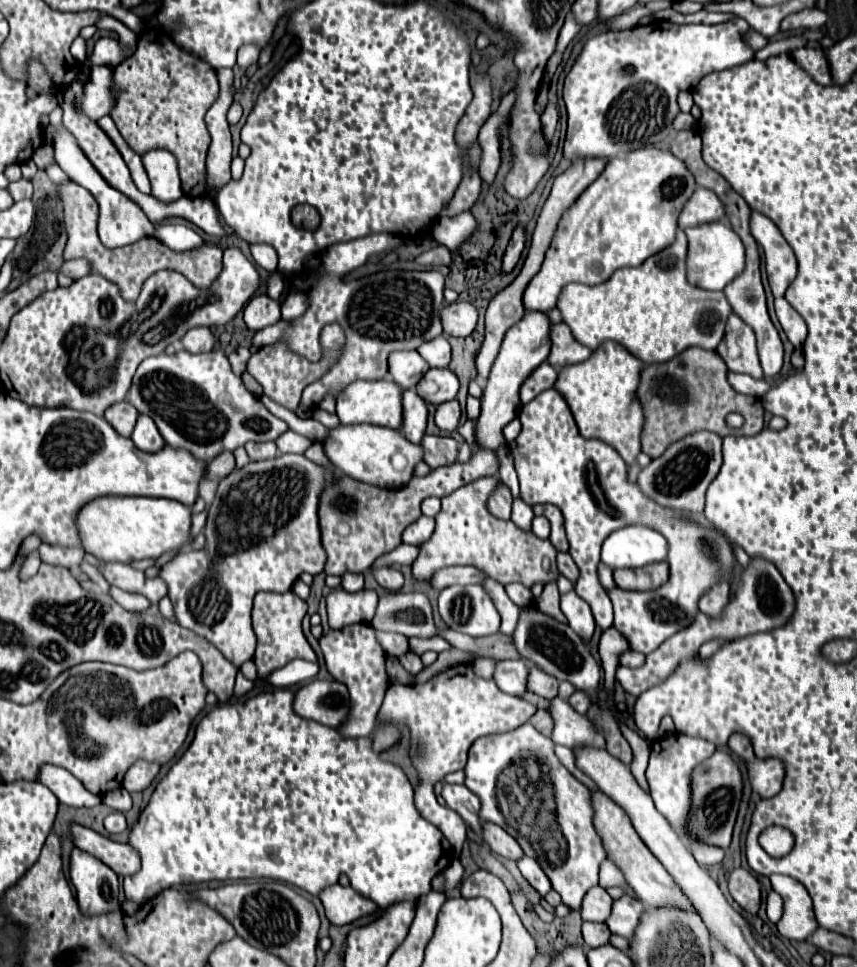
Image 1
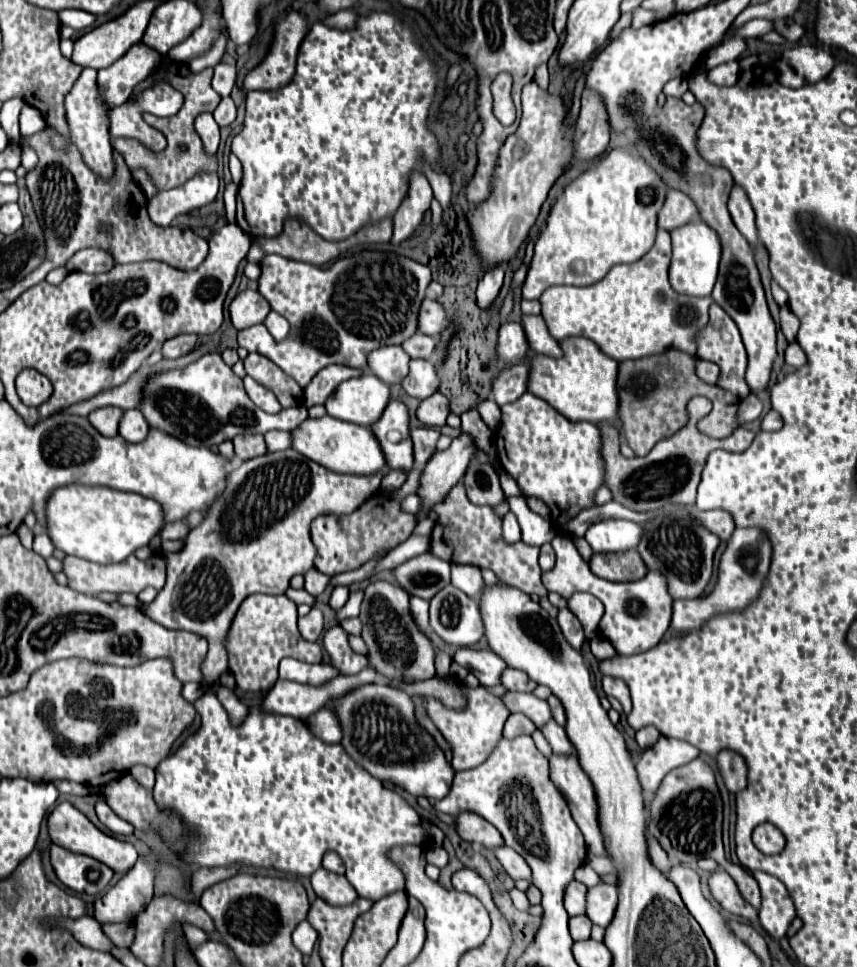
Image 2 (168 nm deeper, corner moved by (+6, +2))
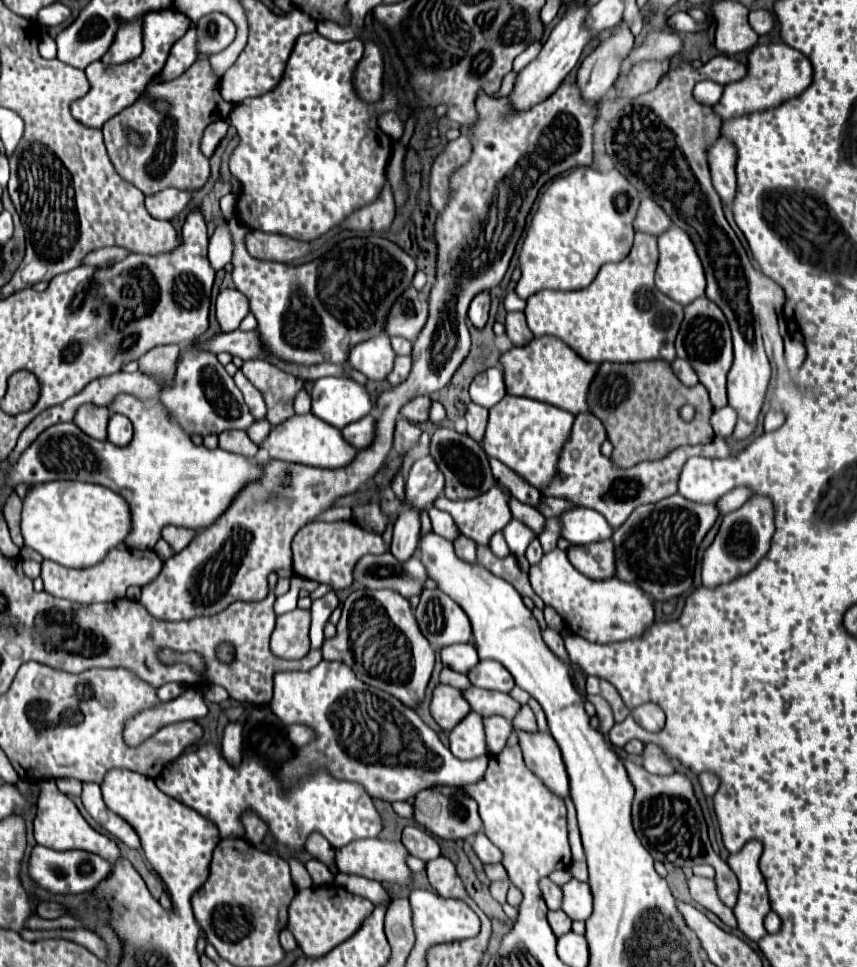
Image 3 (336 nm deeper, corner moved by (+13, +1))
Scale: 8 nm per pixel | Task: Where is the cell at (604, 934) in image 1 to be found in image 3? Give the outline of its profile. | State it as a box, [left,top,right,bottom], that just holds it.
[549,910,571,936]

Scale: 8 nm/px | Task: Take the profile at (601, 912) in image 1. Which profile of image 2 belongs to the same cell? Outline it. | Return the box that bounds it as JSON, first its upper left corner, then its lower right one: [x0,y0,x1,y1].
[564,881,586,915]

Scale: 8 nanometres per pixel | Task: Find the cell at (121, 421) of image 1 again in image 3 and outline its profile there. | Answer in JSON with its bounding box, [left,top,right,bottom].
[75,404,109,440]

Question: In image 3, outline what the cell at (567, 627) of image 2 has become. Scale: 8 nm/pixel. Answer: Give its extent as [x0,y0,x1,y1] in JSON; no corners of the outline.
[543,628,569,662]

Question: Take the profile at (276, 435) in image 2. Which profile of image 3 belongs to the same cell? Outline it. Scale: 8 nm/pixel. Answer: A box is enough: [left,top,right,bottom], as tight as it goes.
[247,420,273,446]

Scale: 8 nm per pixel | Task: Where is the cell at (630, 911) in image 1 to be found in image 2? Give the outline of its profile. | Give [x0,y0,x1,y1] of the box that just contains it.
[586,883,618,927]

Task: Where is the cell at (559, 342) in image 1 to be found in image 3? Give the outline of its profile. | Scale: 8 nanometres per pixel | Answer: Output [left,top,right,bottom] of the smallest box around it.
[505,312,533,346]

